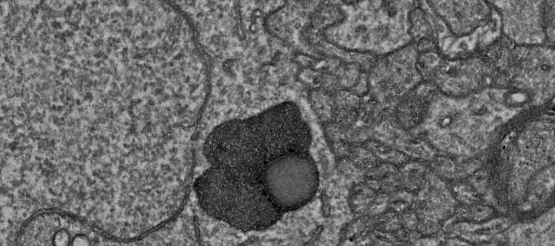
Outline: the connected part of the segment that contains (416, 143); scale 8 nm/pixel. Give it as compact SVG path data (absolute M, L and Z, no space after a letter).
M416 43L408 44L399 50L379 57L368 76L368 93L374 99L373 122L370 127L370 139L385 146L398 150L411 160L420 160L431 163L439 152L427 141L413 136L407 129L402 127L397 118L396 111L401 100L406 94L423 81L417 69L419 52Z

